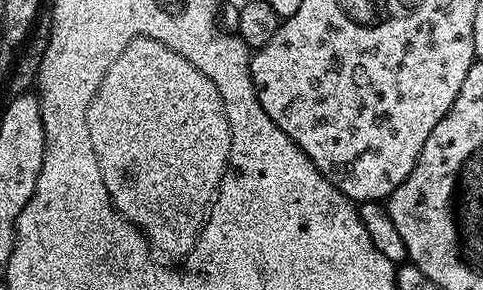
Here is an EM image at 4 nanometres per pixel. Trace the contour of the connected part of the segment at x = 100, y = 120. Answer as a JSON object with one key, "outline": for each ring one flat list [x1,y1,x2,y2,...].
{"outline":[[138,37,115,59,112,67,108,67,108,71,88,107,86,122,88,123,88,135,92,138,92,151,96,151,100,175,104,179,104,187,108,187,110,201,118,208,122,216,127,217,131,223,142,230,142,236,146,238,155,254,163,253,167,257,165,260,170,263,181,262,193,251,195,243,198,242,198,235,202,232,202,226,206,224,206,215,218,192,218,184,222,182,222,177,228,172,230,128,228,127,228,115,224,115,224,103,220,99,220,91,216,91,214,84,199,69,192,67,192,63,188,63,188,59,184,59,164,43,151,37]]}

